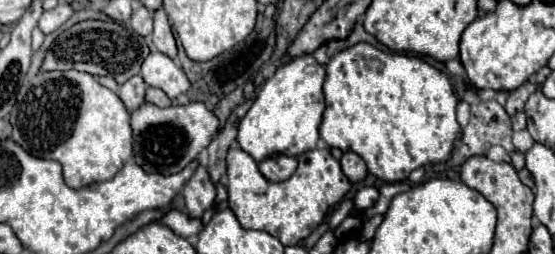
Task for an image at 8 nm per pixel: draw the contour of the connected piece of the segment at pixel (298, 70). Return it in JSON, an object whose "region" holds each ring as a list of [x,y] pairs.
{"region":[[[300,55],[276,69],[276,73],[256,91],[252,107],[238,125],[238,145],[254,157],[256,163],[274,155],[298,157],[316,147],[318,127],[326,109],[322,85],[326,69],[312,57]]]}

